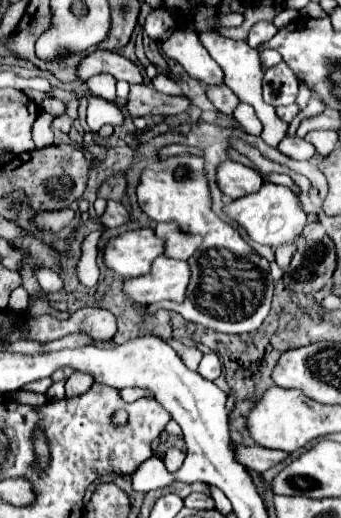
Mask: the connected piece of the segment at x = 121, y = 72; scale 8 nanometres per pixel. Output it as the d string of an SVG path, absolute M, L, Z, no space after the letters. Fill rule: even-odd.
M95 50L93 54L85 56L83 62L79 62L77 78L81 82L87 82L95 74L111 74L117 80L125 80L129 84L143 84L139 68L131 60L109 50Z

